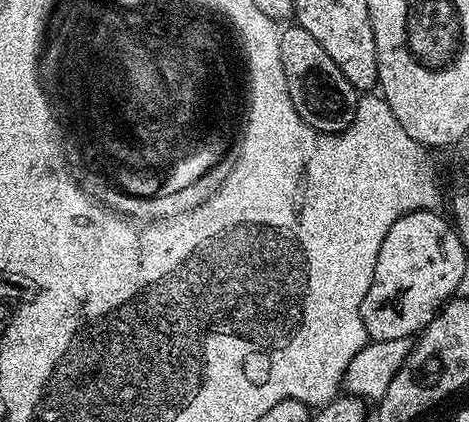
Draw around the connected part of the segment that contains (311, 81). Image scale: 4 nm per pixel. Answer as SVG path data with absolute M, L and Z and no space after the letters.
M299 26L281 28L279 58L283 62L283 78L287 82L287 94L303 122L320 132L342 132L351 126L357 113L359 93L343 78L343 70L319 46L312 34Z

